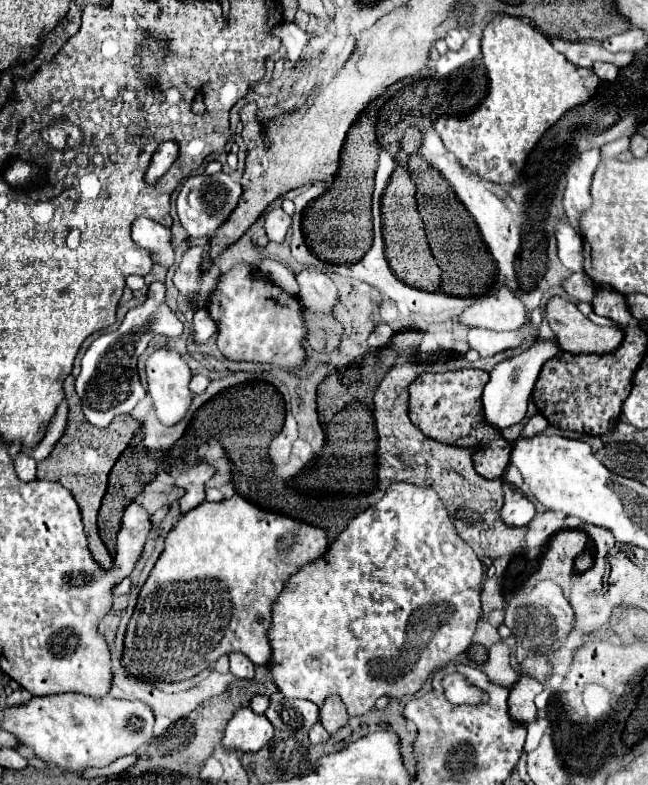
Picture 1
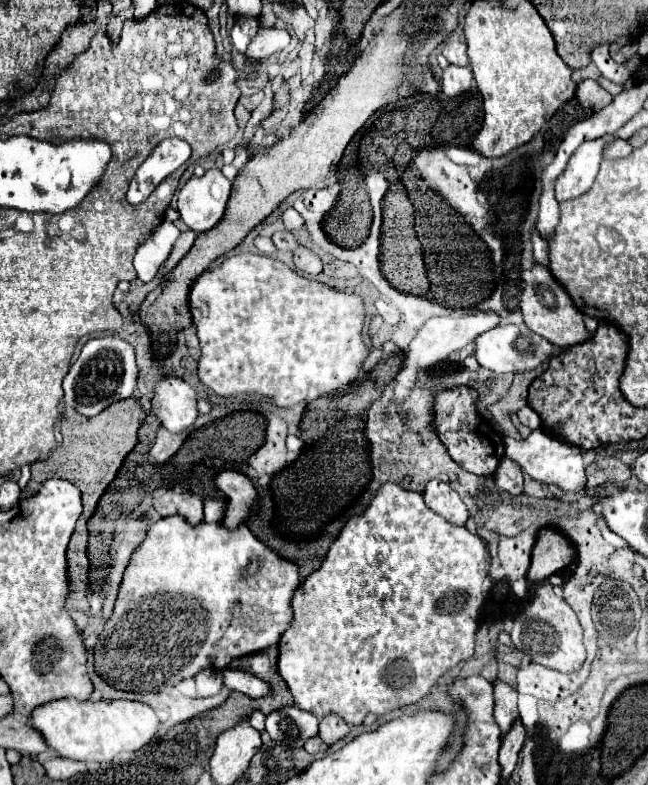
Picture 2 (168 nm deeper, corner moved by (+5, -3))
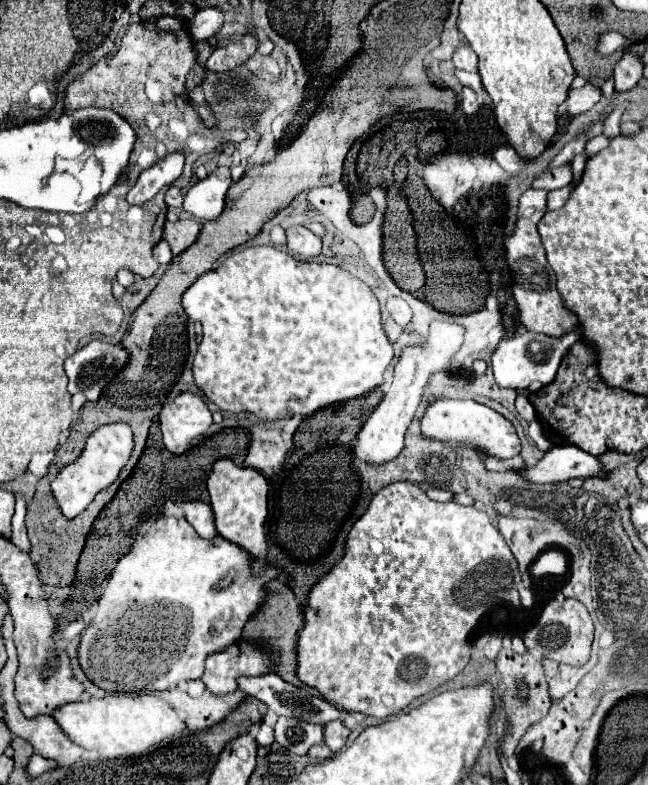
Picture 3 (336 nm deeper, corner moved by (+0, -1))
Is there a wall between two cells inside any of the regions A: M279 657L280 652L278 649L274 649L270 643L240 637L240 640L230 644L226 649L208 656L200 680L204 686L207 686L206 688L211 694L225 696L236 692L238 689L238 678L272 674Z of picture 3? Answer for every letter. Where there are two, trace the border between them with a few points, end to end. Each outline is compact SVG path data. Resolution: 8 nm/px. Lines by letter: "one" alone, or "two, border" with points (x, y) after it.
A: one

